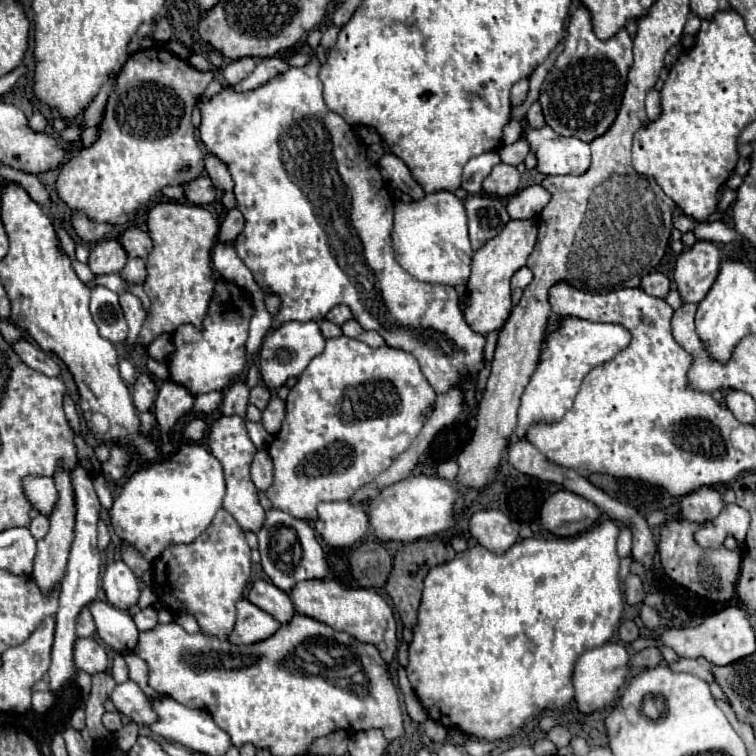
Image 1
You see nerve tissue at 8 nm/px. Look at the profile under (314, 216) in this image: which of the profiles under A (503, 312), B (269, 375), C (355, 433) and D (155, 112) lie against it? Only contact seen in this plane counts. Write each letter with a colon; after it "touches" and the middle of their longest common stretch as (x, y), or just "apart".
A: touches (466, 321)
B: touches (296, 321)
C: touches (418, 365)
D: touches (198, 140)

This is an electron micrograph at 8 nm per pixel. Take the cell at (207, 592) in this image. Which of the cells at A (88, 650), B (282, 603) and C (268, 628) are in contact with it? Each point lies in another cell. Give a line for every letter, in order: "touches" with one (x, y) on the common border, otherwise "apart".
A: apart
B: touches (247, 588)
C: touches (235, 618)

